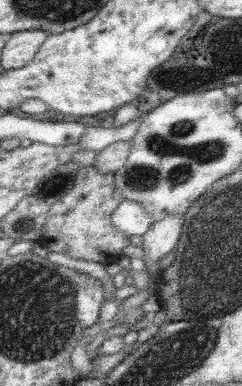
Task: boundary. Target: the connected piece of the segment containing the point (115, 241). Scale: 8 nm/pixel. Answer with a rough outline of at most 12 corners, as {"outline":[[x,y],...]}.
{"outline":[[81,166],[48,206],[48,251],[96,261],[123,256],[111,222],[124,200],[112,173]]}

